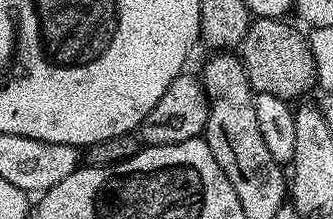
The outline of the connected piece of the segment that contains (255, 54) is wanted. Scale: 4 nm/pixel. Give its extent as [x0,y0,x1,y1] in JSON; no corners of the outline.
[239,17,317,103]

